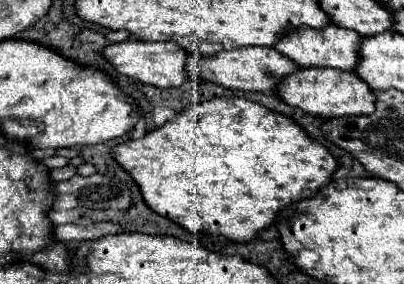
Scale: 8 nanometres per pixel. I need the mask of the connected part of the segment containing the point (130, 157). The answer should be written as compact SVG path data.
M213 98L189 104L175 118L147 132L143 138L113 146L111 156L135 180L145 204L153 212L171 218L191 232L225 236L233 242L257 238L257 232L271 226L281 208L315 194L337 170L337 160L329 150L311 140L291 118L245 98Z

